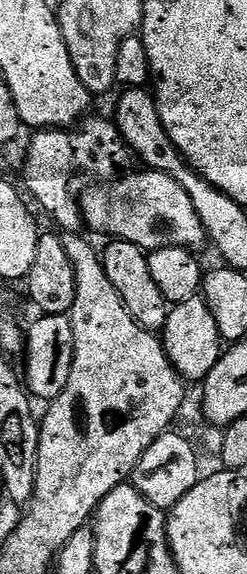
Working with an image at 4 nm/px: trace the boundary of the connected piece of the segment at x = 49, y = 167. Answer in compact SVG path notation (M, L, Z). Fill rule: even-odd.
M87 116L74 128L39 128L34 131L23 162L23 182L44 212L65 232L84 229L80 195L75 195L75 178L84 174L91 180L111 180L122 175L133 162L131 149L125 144L114 121Z

